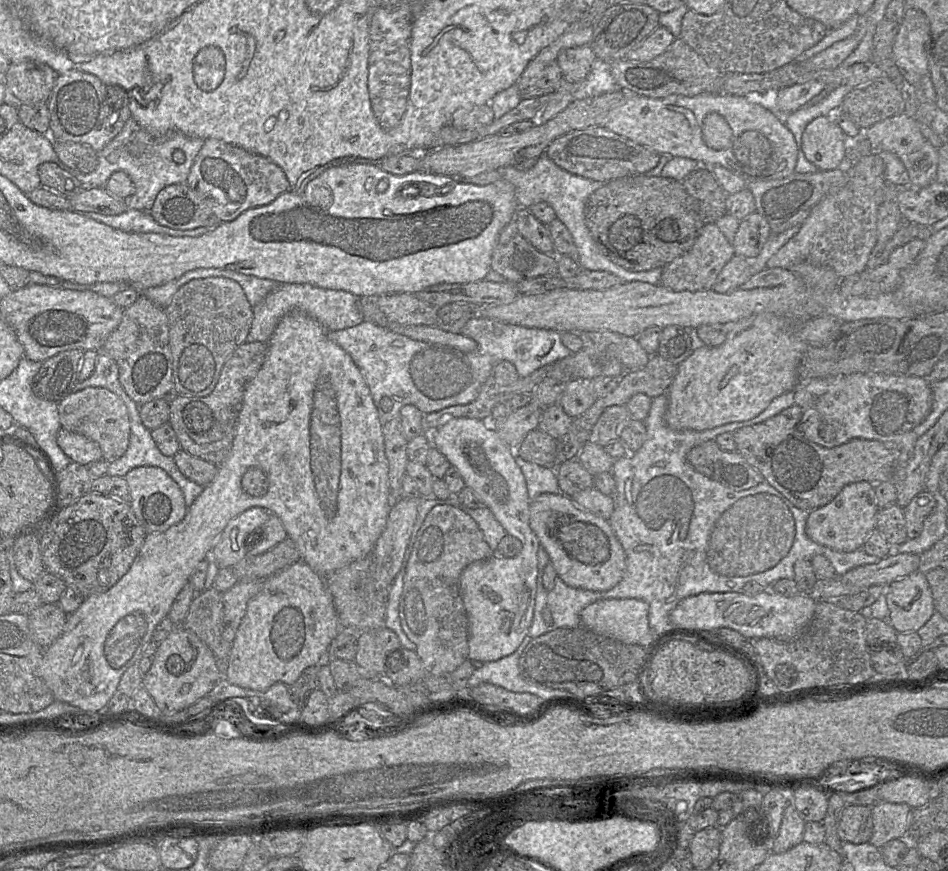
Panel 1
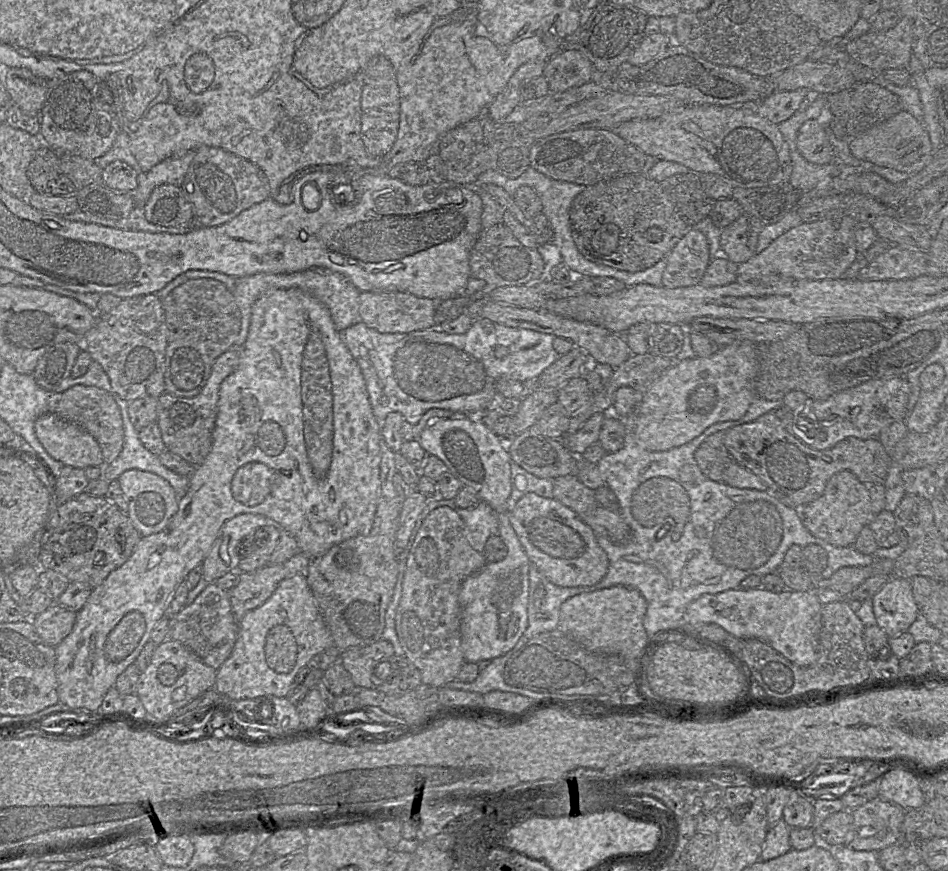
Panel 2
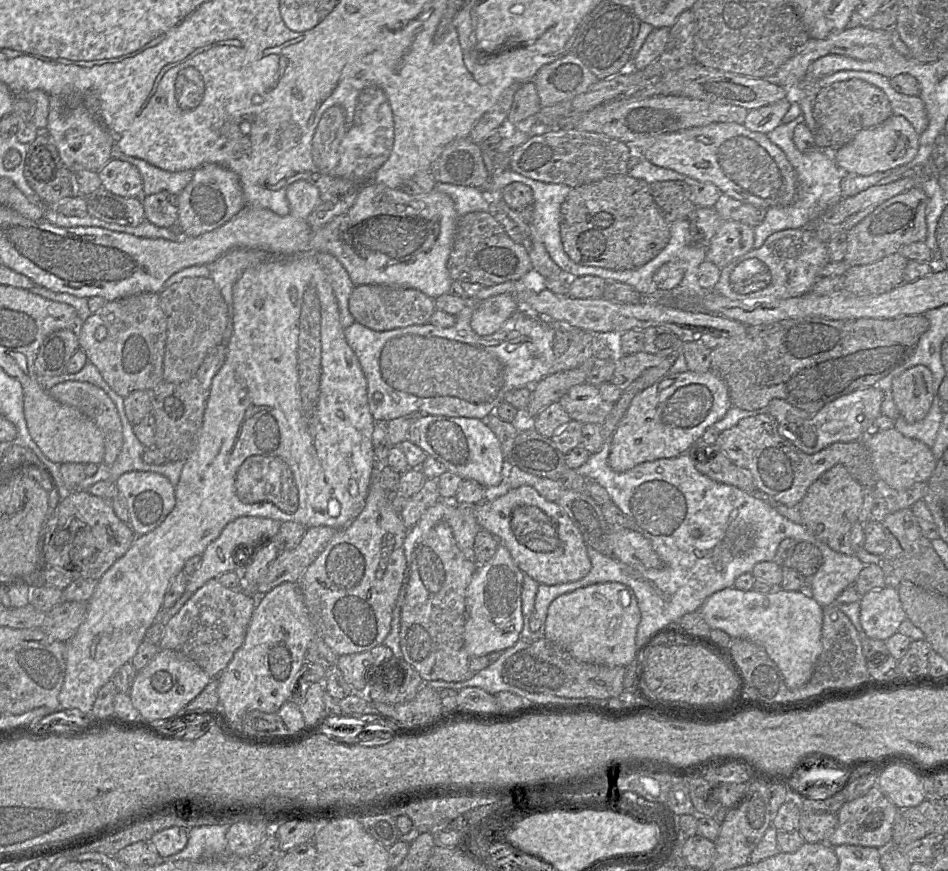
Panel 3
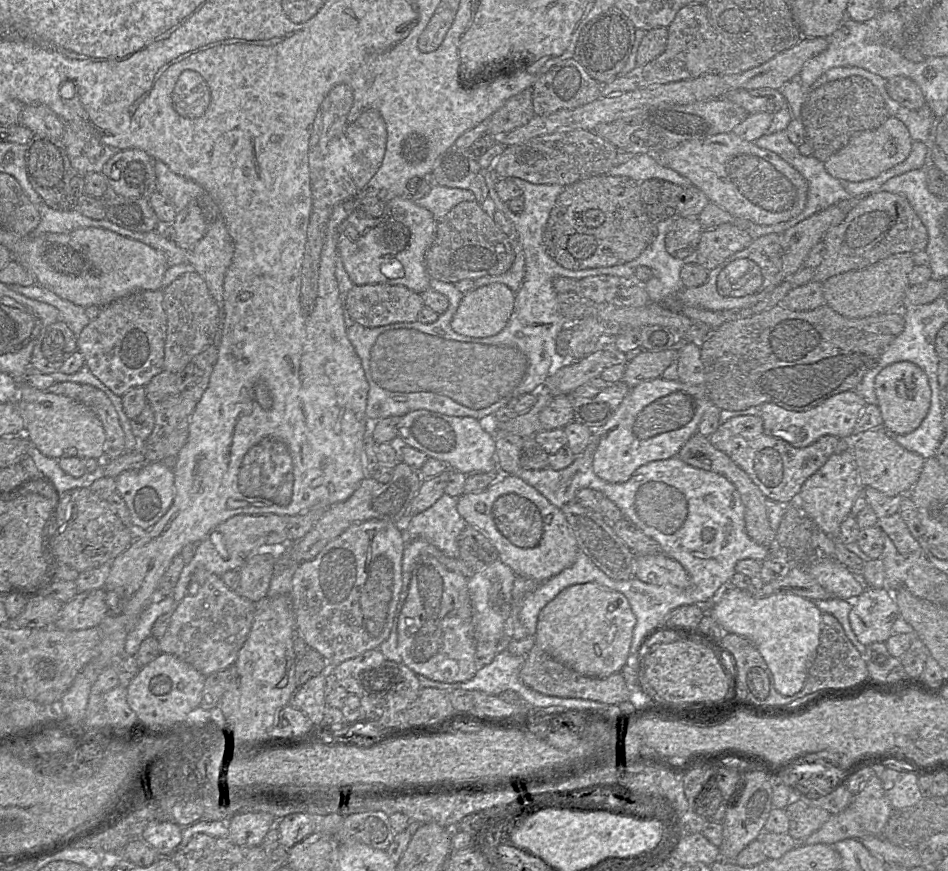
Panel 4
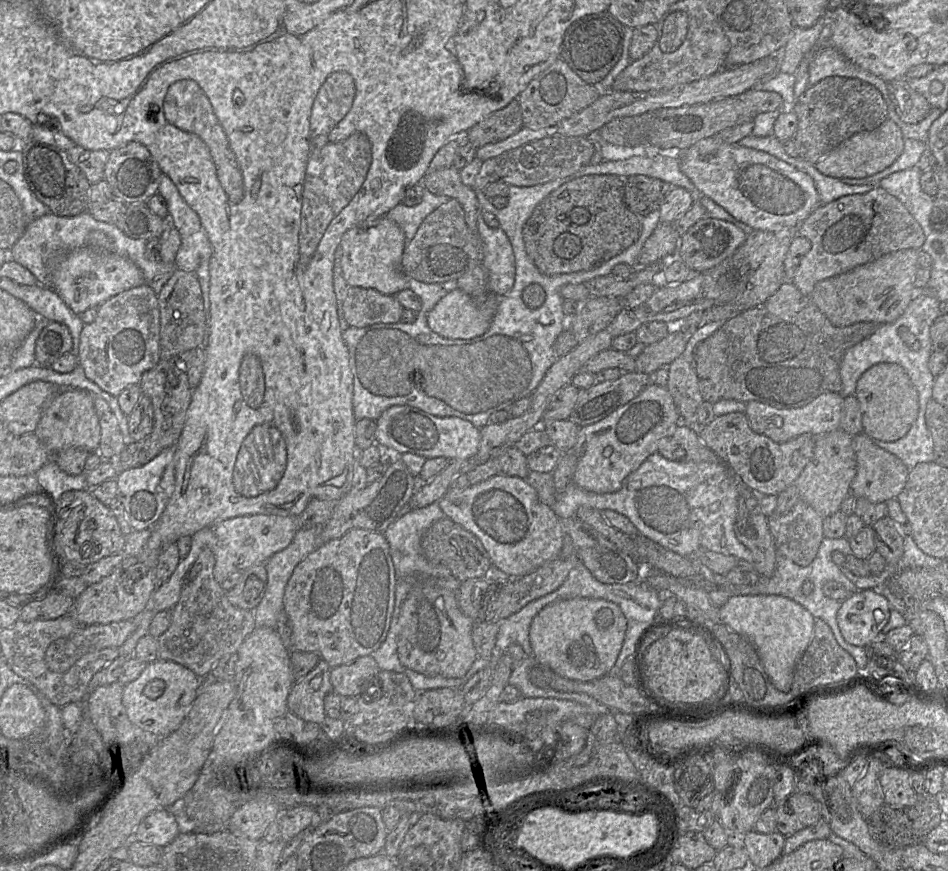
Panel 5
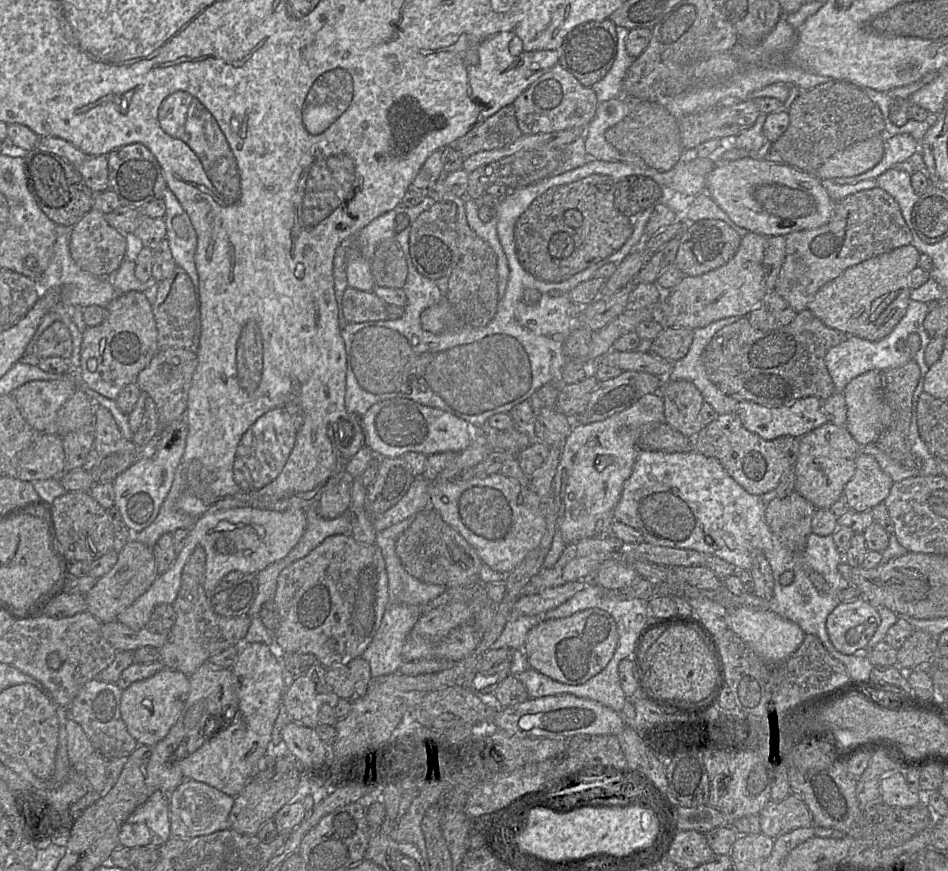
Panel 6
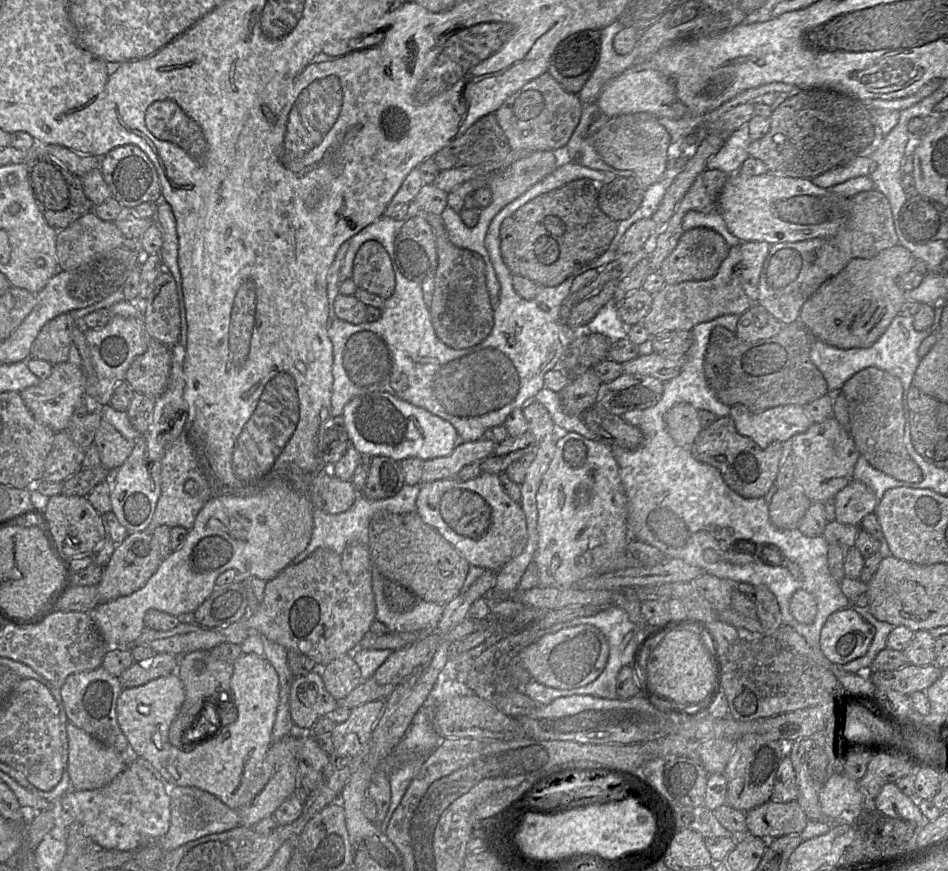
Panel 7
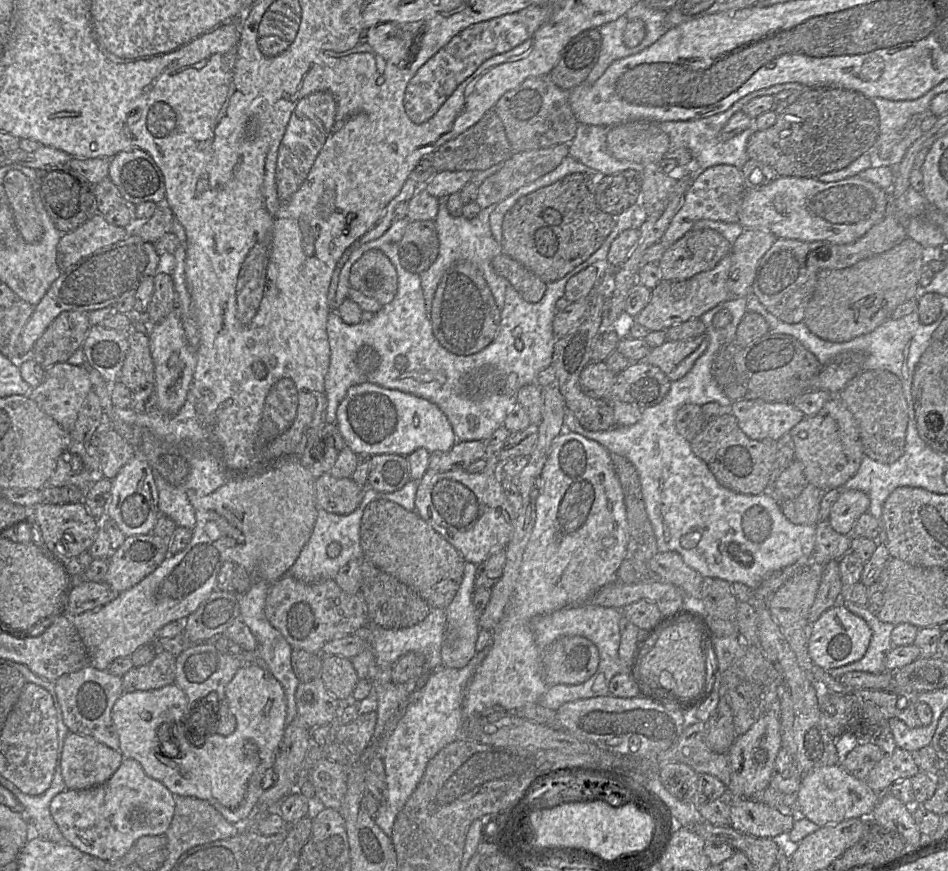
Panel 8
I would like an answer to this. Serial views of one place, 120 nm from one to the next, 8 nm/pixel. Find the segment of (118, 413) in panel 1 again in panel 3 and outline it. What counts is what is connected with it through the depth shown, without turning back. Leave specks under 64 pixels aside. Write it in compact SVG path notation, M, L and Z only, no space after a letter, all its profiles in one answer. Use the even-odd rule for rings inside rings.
M65 381L48 391L56 401L74 407L92 420L104 437L103 463L110 466L123 446L122 423L116 405L100 387L88 382Z

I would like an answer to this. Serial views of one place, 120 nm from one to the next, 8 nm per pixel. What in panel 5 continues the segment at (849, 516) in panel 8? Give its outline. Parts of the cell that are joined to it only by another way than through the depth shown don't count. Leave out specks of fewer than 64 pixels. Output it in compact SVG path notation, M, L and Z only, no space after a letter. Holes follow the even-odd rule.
M864 433L853 436L852 448L854 450L857 471L851 483L850 492L856 498L864 498L872 503L886 503L896 499L903 490L910 470L896 456L879 448L874 440Z

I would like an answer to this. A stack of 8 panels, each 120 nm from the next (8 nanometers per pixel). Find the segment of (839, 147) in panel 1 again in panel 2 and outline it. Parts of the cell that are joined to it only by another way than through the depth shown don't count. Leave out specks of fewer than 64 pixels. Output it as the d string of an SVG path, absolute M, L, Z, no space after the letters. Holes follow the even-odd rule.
M809 119L800 127L797 149L807 161L814 164L828 164L836 161L832 145L817 119Z

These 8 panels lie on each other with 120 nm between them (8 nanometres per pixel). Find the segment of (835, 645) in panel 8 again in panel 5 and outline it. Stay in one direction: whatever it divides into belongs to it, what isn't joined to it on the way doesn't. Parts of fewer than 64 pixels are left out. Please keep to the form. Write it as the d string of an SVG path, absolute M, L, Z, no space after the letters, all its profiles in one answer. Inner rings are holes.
M862 590L842 601L836 619L847 643L866 647L880 639L880 632L889 617L887 599L877 590Z

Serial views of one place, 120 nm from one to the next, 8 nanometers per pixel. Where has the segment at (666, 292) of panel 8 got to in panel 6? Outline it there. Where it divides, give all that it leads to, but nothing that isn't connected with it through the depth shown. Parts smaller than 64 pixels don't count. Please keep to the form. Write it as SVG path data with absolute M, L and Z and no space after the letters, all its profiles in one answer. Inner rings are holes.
M750 232L742 237L737 251L727 263L699 276L684 277L677 287L668 293L663 293L660 301L660 318L652 320L661 320L666 327L685 327L695 330L727 317L748 317L768 292L763 269L767 239L767 236Z

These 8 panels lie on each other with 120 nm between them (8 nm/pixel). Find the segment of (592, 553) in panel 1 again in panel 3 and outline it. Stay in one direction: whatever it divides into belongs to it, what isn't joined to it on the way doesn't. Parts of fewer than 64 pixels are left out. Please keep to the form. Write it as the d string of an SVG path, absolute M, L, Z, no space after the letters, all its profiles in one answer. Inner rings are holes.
M523 485L495 499L485 500L474 507L477 522L510 552L517 567L540 584L555 585L580 580L591 569L583 537L566 512L555 502L541 496L533 487Z

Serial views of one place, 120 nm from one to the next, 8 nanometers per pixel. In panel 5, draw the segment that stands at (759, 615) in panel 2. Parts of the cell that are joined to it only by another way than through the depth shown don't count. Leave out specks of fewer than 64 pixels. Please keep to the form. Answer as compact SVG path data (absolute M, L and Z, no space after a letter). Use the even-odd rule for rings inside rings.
M780 595L734 596L720 607L720 622L752 643L773 686L788 692L795 667L813 638L815 618L809 611Z

